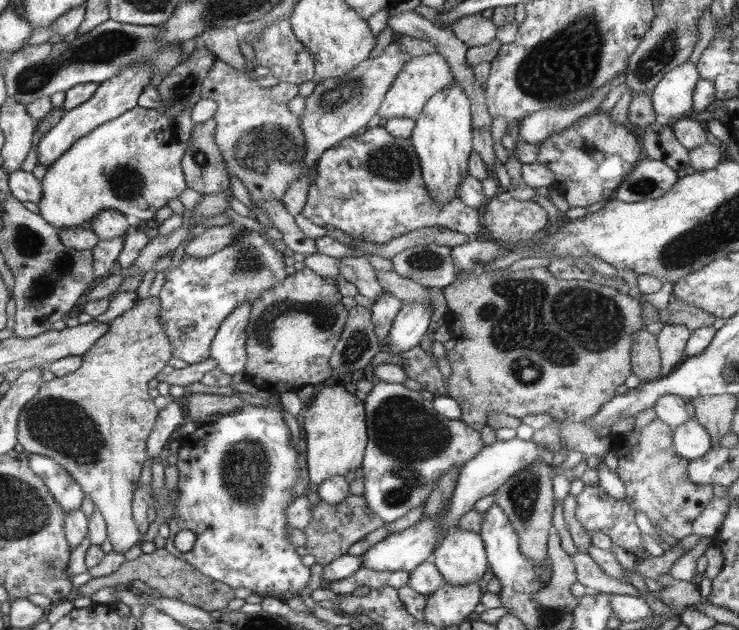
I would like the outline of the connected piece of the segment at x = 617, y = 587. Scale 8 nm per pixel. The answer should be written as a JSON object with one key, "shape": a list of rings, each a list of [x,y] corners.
{"shape":[[[578,551],[575,554],[570,554],[570,556],[576,565],[577,581],[580,584],[594,588],[599,593],[641,597],[632,583],[625,583],[608,576],[587,552]]]}

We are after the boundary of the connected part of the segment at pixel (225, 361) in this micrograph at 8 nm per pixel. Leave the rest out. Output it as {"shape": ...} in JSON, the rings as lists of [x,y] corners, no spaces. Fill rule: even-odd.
{"shape":[[[252,301],[242,303],[231,312],[228,318],[223,320],[223,324],[215,335],[214,342],[211,344],[211,358],[216,361],[216,368],[220,368],[224,374],[234,376],[238,373],[244,373],[247,368],[247,326],[251,320]]]}

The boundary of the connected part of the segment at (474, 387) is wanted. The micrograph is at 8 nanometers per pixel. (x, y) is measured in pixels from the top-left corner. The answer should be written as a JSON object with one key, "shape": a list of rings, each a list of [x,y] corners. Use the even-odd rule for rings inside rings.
{"shape":[[[486,267],[473,270],[472,272],[466,270],[473,277],[456,278],[452,284],[442,289],[449,310],[448,324],[454,332],[452,338],[458,341],[455,347],[448,352],[452,376],[446,382],[436,382],[437,362],[432,357],[432,351],[426,352],[426,350],[422,350],[418,346],[401,354],[404,372],[406,372],[408,378],[418,382],[424,391],[431,392],[435,397],[450,396],[452,400],[456,400],[462,410],[460,420],[477,431],[487,426],[488,416],[494,412],[505,413],[520,420],[526,415],[547,414],[556,419],[556,421],[560,421],[560,423],[585,423],[592,419],[592,416],[599,414],[603,410],[604,405],[614,399],[616,388],[622,386],[626,382],[626,378],[629,378],[634,373],[634,366],[631,364],[634,336],[641,328],[646,328],[640,301],[628,295],[627,291],[602,285],[595,280],[558,280],[555,276],[552,276],[552,273],[546,267],[501,272],[498,275],[493,275],[493,271]]]}

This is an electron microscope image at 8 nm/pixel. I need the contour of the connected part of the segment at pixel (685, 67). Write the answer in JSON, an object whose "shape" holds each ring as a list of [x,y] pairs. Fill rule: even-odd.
{"shape":[[[689,60],[667,72],[651,92],[658,119],[686,119],[695,112],[694,92],[701,78],[697,65]]]}

